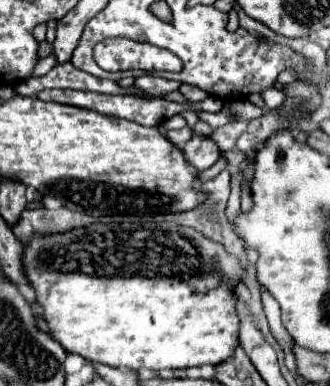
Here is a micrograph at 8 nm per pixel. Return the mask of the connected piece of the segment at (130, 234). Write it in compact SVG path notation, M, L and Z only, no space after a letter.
M161 222L161 224L93 224L87 228L77 228L67 234L57 234L57 236L47 236L47 238L33 238L29 246L23 250L23 266L25 274L35 288L37 300L41 302L45 310L45 322L49 326L49 332L55 334L55 338L61 342L61 346L69 352L75 352L83 356L85 360L91 362L101 362L107 366L115 368L129 368L129 370L139 370L149 368L149 370L163 370L163 368L193 368L193 366L203 366L203 364L213 364L225 362L235 354L235 346L239 346L239 318L235 314L235 294L231 294L231 286L237 286L245 278L245 270L241 262L223 250L219 242L211 242L207 236L199 234L197 230L191 230L187 226L179 226L173 222Z

